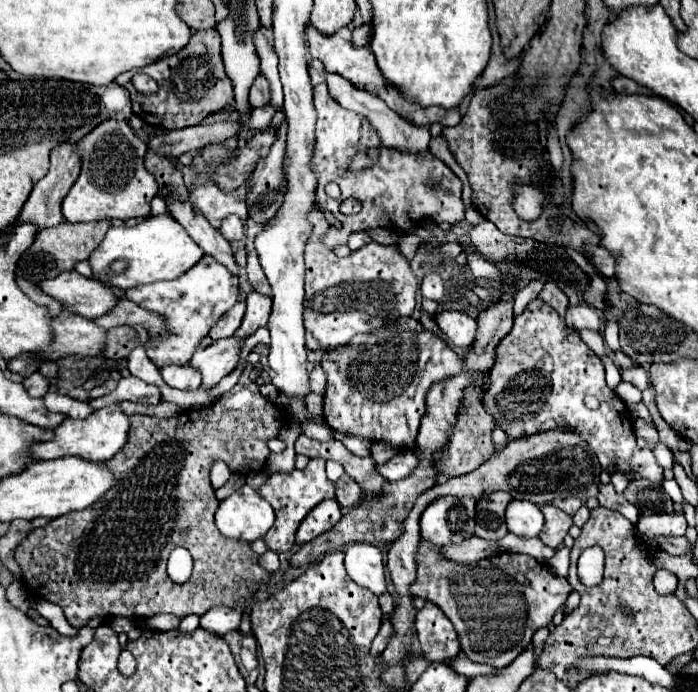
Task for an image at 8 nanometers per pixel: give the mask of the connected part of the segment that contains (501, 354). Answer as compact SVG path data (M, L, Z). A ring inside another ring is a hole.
M535 299L527 305L525 313L515 317L513 331L501 339L497 347L497 361L489 373L489 383L483 393L483 407L489 415L493 415L495 423L513 439L521 439L523 435L535 435L547 429L571 429L579 433L587 445L597 453L597 459L607 471L633 471L633 479L649 479L655 483L663 481L663 467L657 465L655 455L649 449L639 449L633 435L631 417L625 413L627 407L623 401L607 387L605 369L601 359L581 341L579 333L565 325L565 321L557 315L557 311L541 299ZM595 395L599 399L599 409L591 411L585 407L583 397Z

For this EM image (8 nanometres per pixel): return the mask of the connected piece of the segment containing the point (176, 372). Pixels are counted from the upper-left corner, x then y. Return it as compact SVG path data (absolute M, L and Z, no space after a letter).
M185 365L185 367L165 367L165 369L161 369L161 375L163 375L163 381L173 389L189 391L189 389L197 389L201 385L199 371L191 369L189 365Z

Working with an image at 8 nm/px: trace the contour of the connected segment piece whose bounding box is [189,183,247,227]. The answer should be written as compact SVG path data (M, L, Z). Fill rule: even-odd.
M211 183L201 185L195 191L191 191L189 199L209 219L209 223L213 227L219 227L221 221L231 213L239 215L241 221L247 223L247 207L245 207L245 203L239 197L235 197L233 193L221 191L219 187L215 187Z

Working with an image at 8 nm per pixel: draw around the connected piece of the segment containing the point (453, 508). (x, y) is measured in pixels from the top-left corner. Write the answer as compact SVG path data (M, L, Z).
M439 497L427 505L421 515L421 537L437 547L451 545L473 537L475 499L473 497Z

